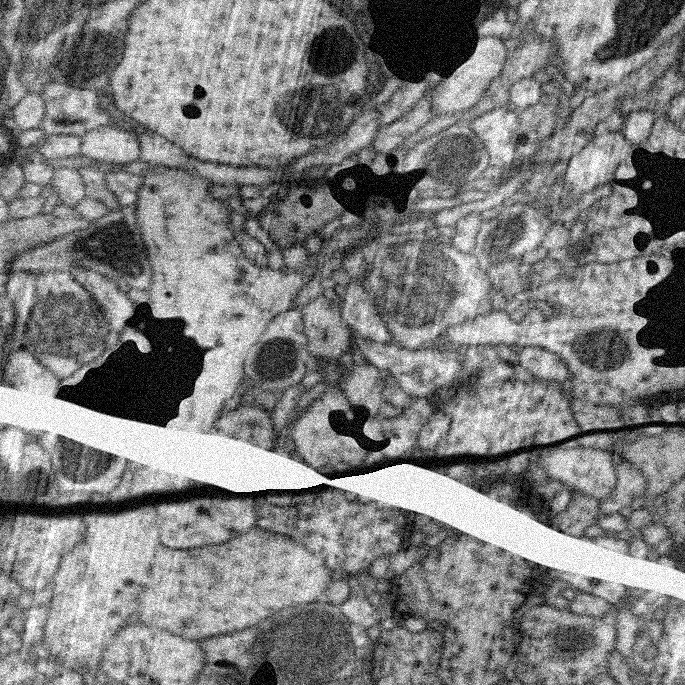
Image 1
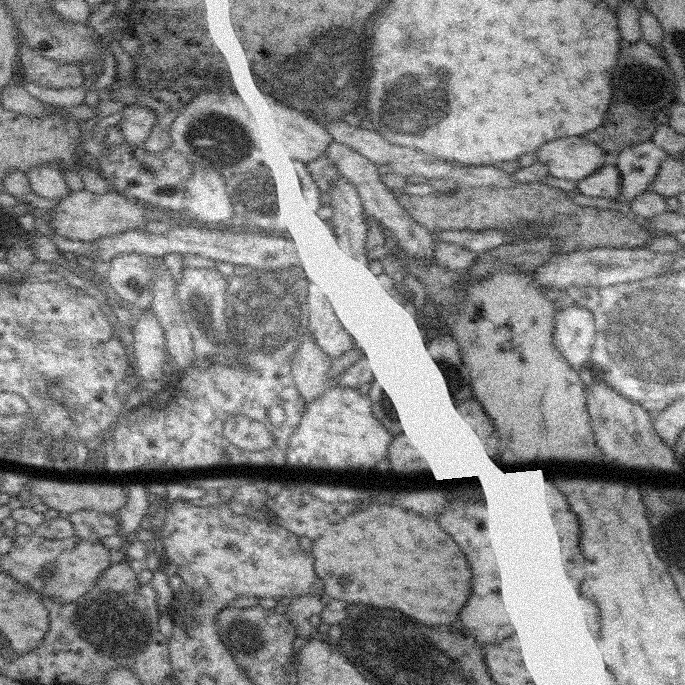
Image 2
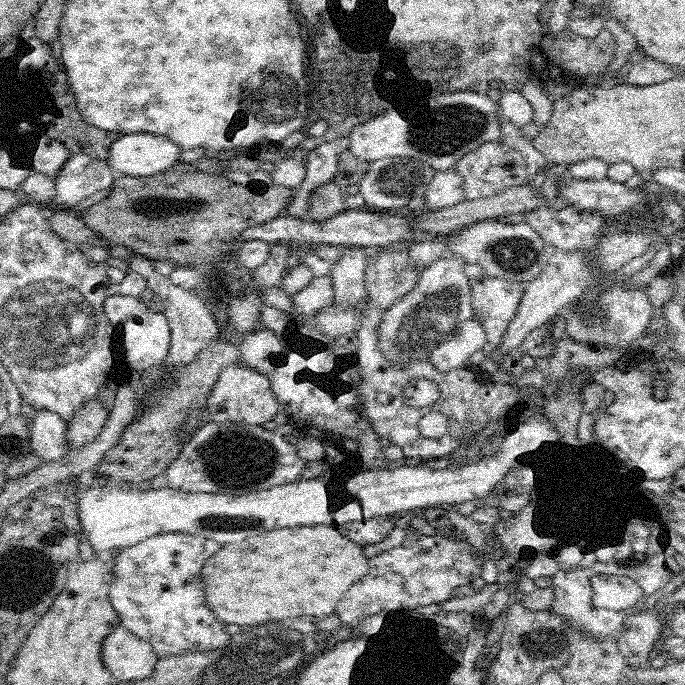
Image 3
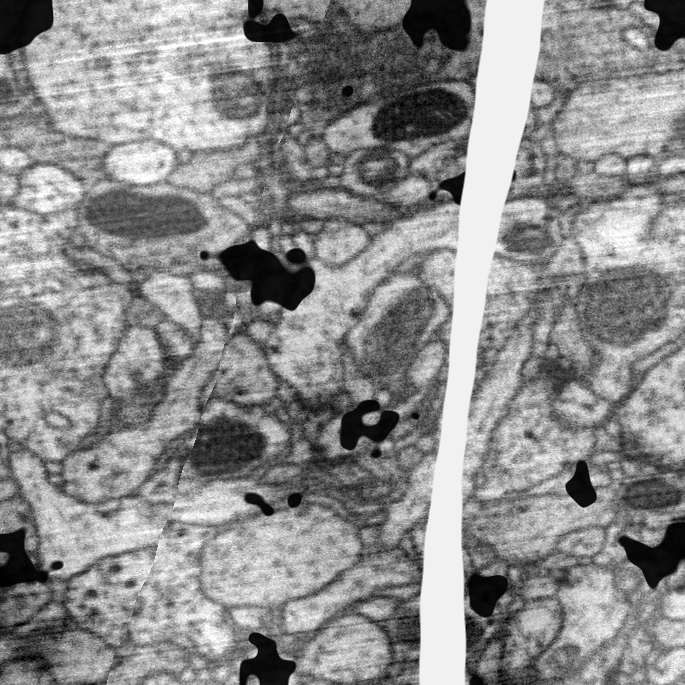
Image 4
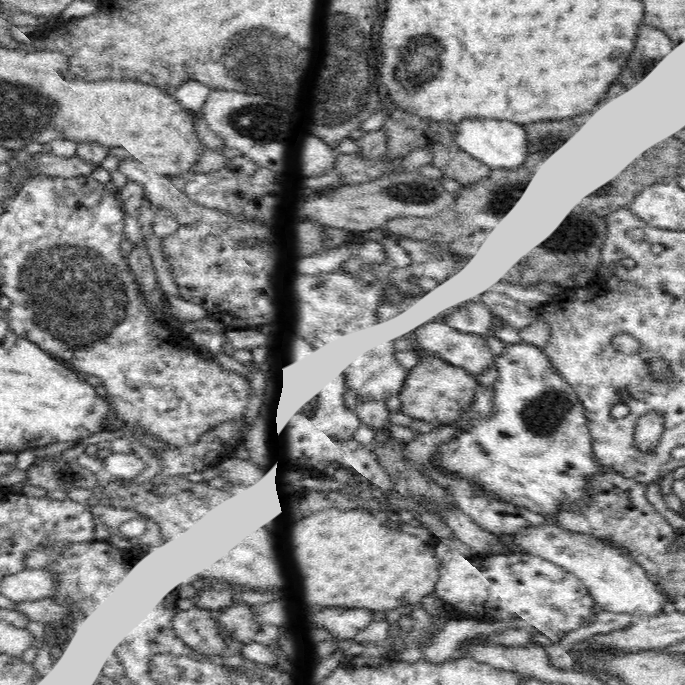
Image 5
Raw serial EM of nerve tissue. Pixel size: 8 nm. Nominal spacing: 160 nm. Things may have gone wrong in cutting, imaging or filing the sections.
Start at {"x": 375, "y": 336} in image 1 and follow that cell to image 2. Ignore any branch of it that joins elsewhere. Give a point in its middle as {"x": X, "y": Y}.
{"x": 327, "y": 331}

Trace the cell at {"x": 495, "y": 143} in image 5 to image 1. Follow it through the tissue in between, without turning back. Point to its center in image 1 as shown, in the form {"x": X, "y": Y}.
{"x": 108, "y": 144}

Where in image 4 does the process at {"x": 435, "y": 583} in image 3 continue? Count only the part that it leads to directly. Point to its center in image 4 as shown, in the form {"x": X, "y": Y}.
{"x": 377, "y": 569}

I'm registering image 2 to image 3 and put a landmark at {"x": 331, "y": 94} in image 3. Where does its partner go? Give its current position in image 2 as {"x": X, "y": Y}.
{"x": 359, "y": 98}

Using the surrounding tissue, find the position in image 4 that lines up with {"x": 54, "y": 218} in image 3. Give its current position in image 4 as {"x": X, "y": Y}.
{"x": 37, "y": 230}

